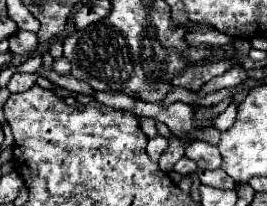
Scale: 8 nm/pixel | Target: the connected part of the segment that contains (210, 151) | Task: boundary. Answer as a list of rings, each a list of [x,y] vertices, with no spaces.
[[[194,140],[186,148],[186,158],[194,160],[198,164],[198,168],[202,168],[202,170],[216,170],[222,166],[222,156],[220,156],[218,148],[208,142],[202,142],[202,140]]]

